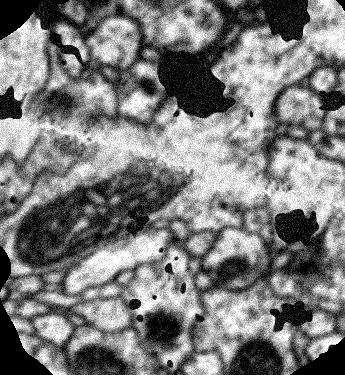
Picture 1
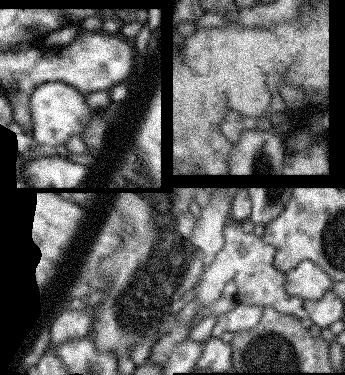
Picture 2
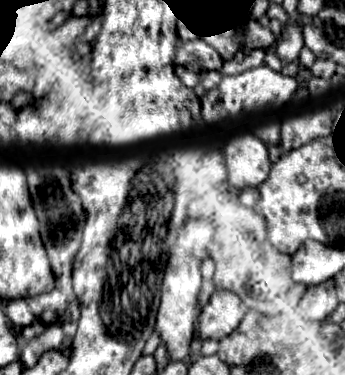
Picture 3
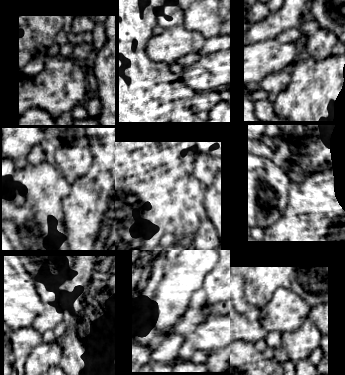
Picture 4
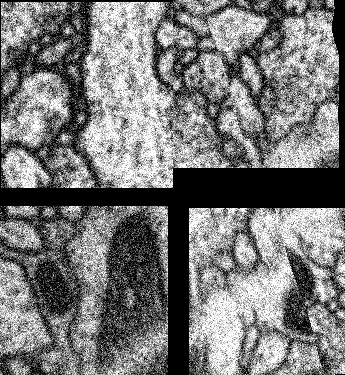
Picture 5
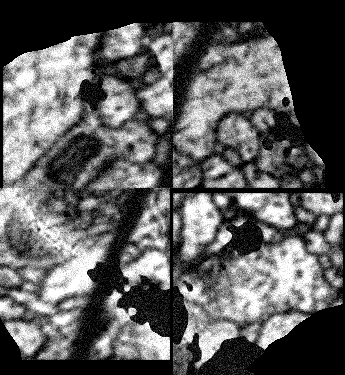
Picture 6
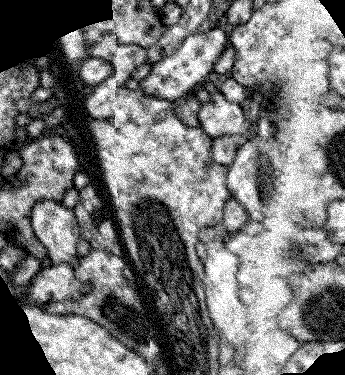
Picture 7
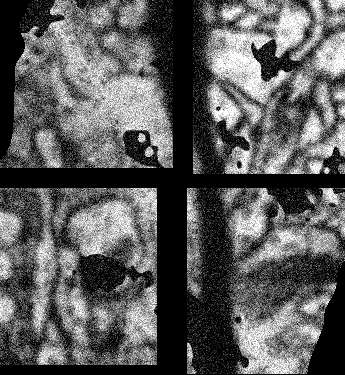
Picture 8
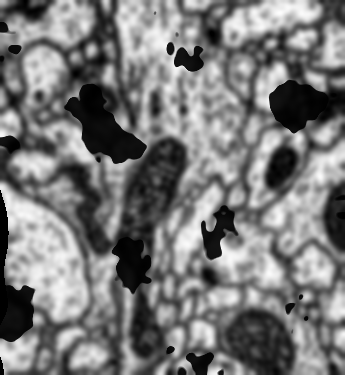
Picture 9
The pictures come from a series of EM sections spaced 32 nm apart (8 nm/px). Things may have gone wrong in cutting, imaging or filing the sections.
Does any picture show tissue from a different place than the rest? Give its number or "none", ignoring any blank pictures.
8

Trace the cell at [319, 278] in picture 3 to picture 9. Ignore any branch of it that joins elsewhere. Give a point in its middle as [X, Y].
[313, 268]

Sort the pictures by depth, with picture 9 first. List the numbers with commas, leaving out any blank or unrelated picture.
9, 2, 4, 7, 1, 6, 5, 3

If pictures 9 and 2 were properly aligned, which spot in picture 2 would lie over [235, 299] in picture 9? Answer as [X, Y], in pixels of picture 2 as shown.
[253, 319]

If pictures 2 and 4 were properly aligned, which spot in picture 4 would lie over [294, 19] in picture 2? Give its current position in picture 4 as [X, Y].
[297, 20]

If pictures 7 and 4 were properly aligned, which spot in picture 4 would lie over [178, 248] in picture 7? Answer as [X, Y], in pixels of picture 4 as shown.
[134, 243]

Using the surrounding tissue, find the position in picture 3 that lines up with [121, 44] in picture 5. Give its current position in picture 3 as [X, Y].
[139, 24]

